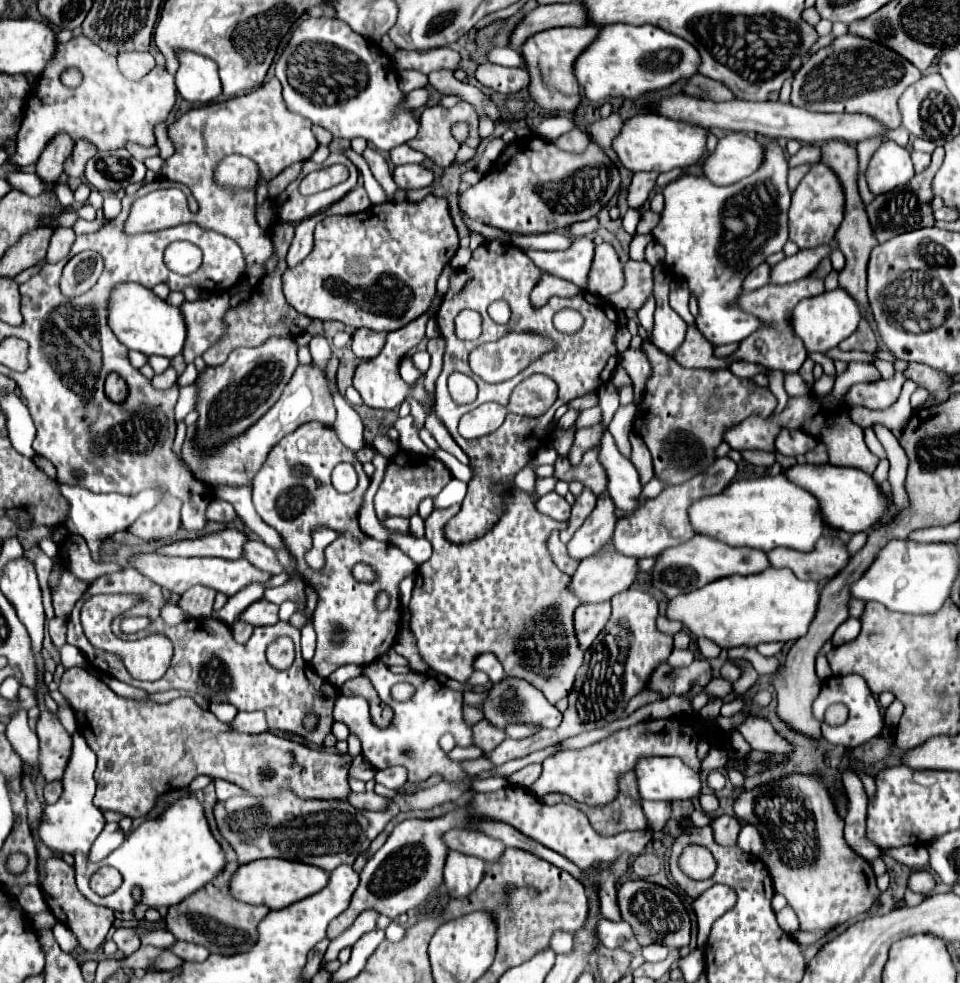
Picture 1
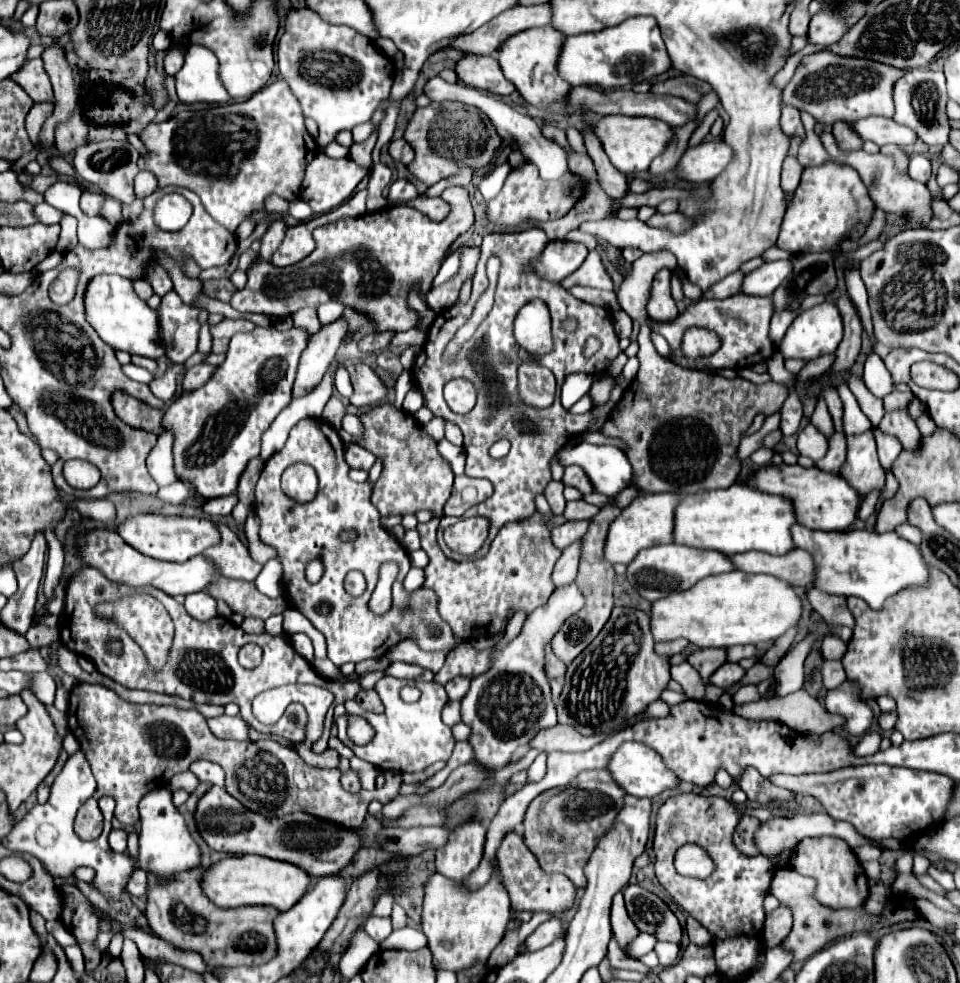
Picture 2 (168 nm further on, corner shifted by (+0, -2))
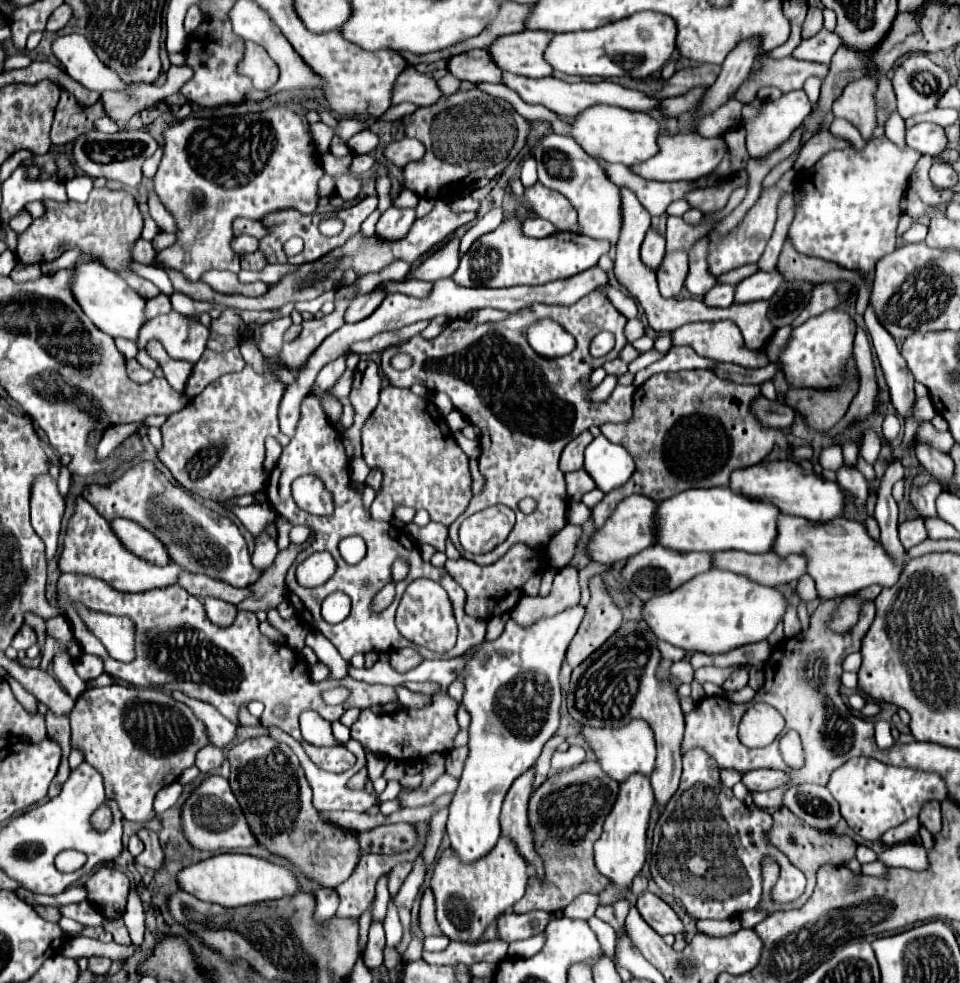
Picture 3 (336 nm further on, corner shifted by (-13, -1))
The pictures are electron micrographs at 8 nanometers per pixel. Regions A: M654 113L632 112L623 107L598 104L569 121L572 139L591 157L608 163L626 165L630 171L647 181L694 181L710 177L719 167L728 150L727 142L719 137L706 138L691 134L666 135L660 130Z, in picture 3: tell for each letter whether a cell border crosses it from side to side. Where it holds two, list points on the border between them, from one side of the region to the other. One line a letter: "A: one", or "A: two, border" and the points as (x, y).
A: two, border (662, 131), (656, 140), (657, 152), (644, 161), (628, 167)

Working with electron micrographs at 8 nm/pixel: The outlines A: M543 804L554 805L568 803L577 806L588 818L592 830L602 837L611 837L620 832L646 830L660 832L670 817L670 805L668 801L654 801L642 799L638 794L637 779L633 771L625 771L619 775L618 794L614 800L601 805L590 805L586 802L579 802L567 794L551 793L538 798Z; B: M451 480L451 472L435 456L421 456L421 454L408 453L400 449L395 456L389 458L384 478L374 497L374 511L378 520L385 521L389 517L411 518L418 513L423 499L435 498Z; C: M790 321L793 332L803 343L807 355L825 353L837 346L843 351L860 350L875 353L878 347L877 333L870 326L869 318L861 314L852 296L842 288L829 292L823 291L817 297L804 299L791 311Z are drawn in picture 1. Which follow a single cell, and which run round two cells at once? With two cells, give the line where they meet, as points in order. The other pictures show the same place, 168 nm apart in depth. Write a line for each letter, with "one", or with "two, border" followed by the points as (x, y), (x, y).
A: two, border (642, 799), (640, 801), (640, 808), (648, 828)
B: one
C: two, border (866, 317), (862, 318), (855, 329), (838, 345)

